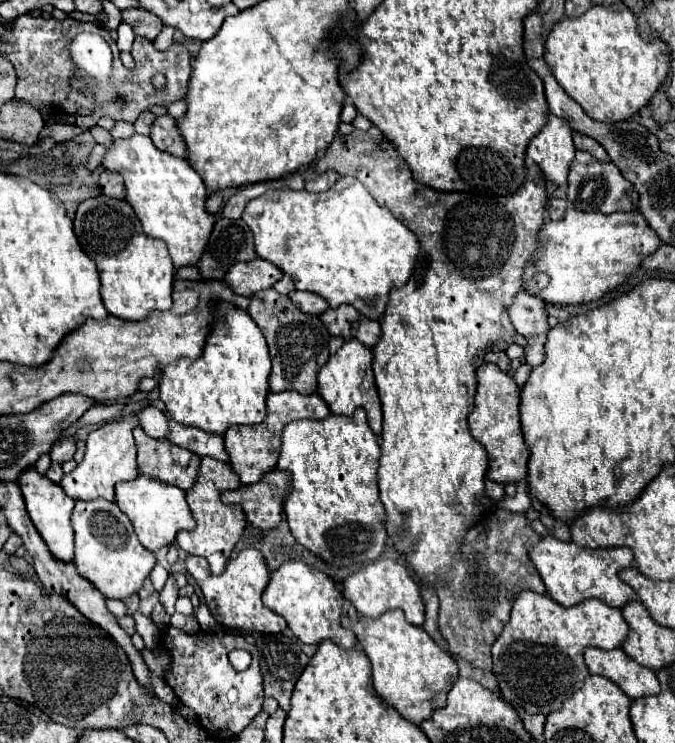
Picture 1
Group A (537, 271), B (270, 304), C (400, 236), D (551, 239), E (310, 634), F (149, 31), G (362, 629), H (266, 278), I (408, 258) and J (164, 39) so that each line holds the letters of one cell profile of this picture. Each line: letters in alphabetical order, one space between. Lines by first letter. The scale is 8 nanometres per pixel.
A D
B
C I
E
F
G
H
J

